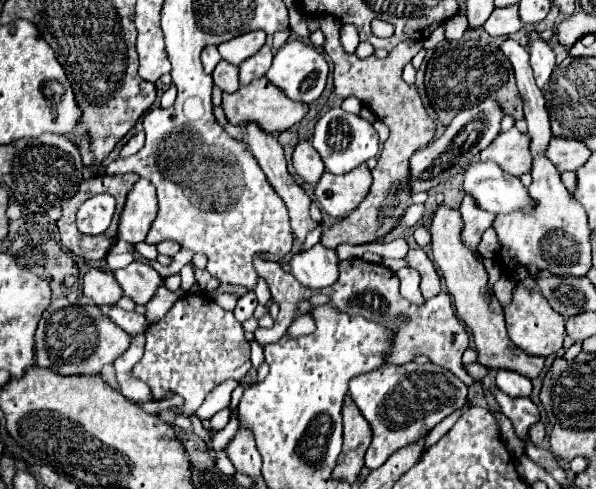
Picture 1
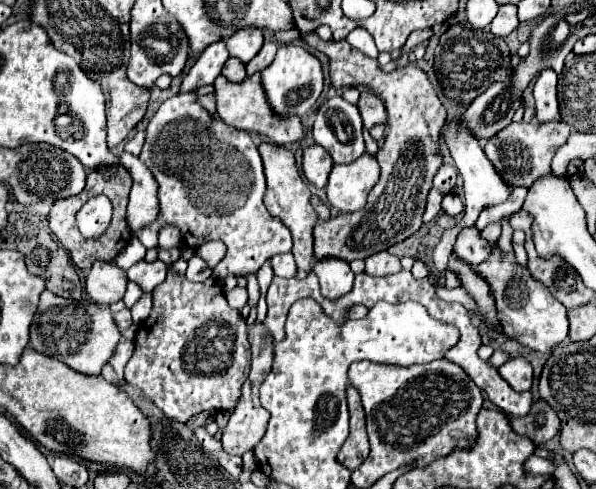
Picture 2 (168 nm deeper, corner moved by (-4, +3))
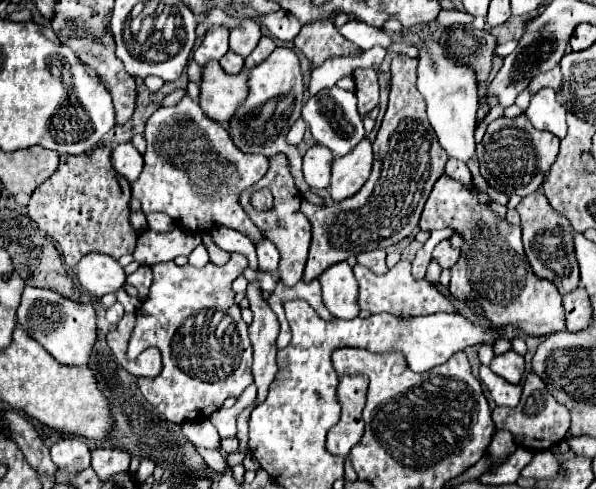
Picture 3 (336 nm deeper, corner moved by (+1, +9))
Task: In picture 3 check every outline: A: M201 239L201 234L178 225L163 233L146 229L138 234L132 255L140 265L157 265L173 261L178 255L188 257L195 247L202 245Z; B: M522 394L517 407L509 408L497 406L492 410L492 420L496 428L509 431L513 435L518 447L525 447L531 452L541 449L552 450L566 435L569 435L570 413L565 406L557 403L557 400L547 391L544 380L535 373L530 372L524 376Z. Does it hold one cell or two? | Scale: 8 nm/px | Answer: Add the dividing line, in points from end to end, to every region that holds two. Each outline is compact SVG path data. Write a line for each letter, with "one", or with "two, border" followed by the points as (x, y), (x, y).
A: one
B: one

